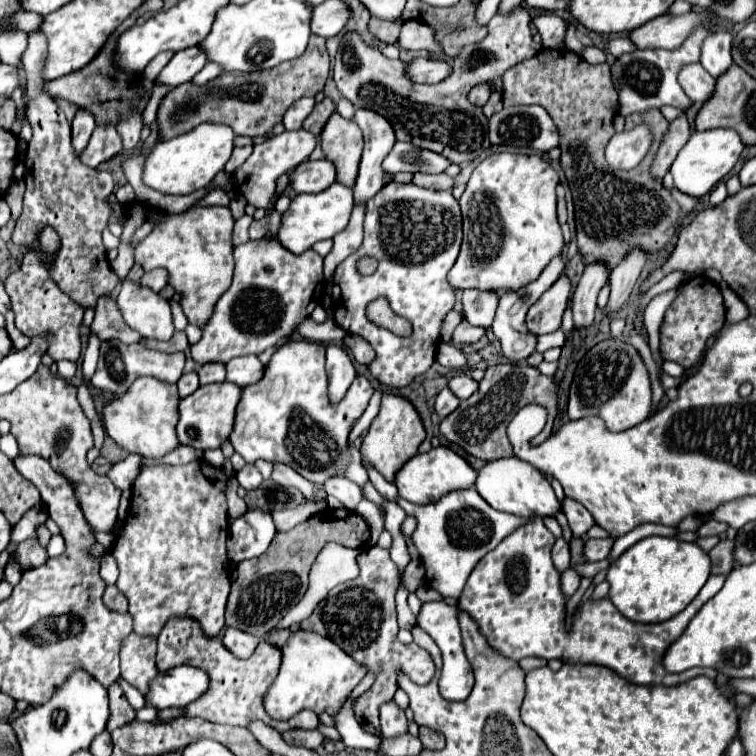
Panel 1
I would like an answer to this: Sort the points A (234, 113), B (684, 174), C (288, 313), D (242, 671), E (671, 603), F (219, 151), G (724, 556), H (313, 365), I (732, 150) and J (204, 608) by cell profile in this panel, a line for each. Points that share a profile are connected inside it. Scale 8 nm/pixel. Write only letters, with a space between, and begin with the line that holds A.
A
B I
C
D
E
F
G
H
J

